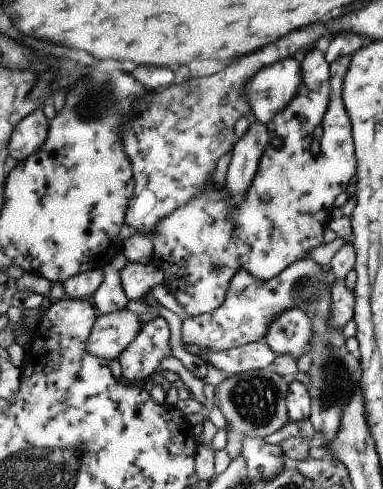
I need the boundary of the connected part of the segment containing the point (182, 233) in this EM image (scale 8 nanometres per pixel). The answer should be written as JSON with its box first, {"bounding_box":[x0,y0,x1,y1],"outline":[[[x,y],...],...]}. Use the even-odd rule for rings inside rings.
{"bounding_box":[151,48,358,317],"outline":[[[312,48],[310,52],[300,58],[304,82],[299,93],[287,108],[274,116],[273,122],[267,124],[270,142],[266,145],[254,182],[246,192],[244,202],[238,207],[231,207],[226,188],[216,189],[215,182],[212,182],[210,188],[204,190],[198,198],[192,198],[192,202],[174,210],[167,218],[162,218],[159,226],[156,226],[156,232],[151,236],[154,243],[152,262],[164,270],[164,286],[168,284],[170,292],[188,317],[212,313],[219,309],[227,300],[231,280],[239,270],[247,270],[260,282],[268,282],[280,276],[292,263],[300,259],[309,259],[308,253],[314,248],[327,244],[326,226],[334,210],[334,198],[338,194],[345,198],[344,192],[348,190],[352,178],[358,174],[354,127],[343,98],[344,80],[352,57],[342,56],[330,64],[325,52],[316,48]],[[318,126],[322,128],[322,135],[319,137],[320,151],[314,166],[312,142],[314,130]],[[316,180],[320,180],[320,196],[314,194],[310,198],[310,190],[318,190],[318,184],[314,184]]]}

